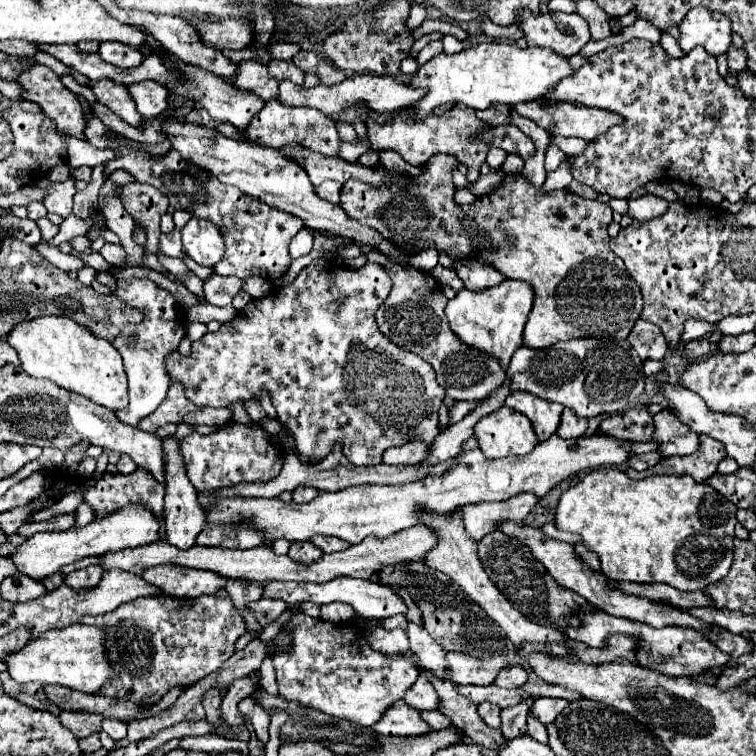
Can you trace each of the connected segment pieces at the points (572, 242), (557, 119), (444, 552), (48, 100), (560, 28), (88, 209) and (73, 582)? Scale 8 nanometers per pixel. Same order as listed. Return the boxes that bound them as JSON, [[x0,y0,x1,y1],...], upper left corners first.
[[341,153,643,349],[515,101,625,141],[425,511,565,647],[19,65,87,141],[517,7,589,57],[72,163,105,219],[65,565,101,591]]

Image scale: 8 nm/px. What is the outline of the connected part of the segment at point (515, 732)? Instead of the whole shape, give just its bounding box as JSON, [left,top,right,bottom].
[501,703,529,739]

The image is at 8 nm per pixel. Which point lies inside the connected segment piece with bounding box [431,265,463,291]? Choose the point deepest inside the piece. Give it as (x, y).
(445, 276)

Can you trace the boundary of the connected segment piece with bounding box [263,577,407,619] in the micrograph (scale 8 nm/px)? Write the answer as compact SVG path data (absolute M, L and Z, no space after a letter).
M337 577L337 579L331 579L329 583L281 583L281 581L273 581L273 583L265 585L263 597L281 599L289 607L293 607L295 603L301 603L301 601L311 601L317 605L331 603L331 601L343 601L343 603L349 603L355 609L355 613L363 619L385 619L385 617L393 617L397 613L407 611L403 599L395 591L391 591L389 587L379 585L373 579L353 579L353 577Z

